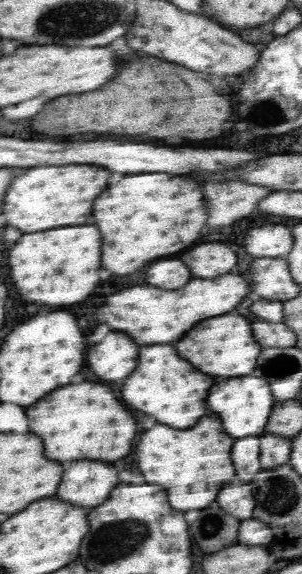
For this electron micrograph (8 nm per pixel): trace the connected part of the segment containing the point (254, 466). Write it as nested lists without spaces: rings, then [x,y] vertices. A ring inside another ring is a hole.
[[[257,436],[235,440],[233,450],[231,450],[231,458],[235,462],[239,480],[245,480],[245,483],[250,483],[253,477],[262,471],[259,450],[261,448],[259,448],[259,438]]]

